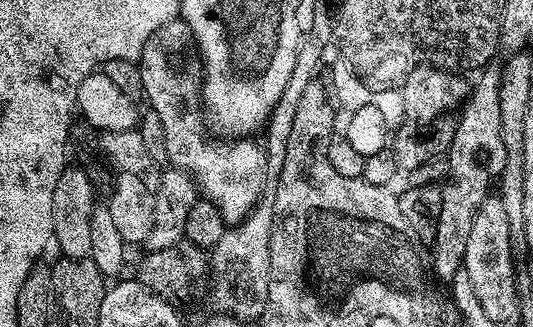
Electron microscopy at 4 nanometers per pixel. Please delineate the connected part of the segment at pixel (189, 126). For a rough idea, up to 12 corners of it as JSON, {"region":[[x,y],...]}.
{"region":[[186,23],[149,35],[137,64],[167,161],[228,226],[263,194],[267,150],[224,143],[201,104]]}

